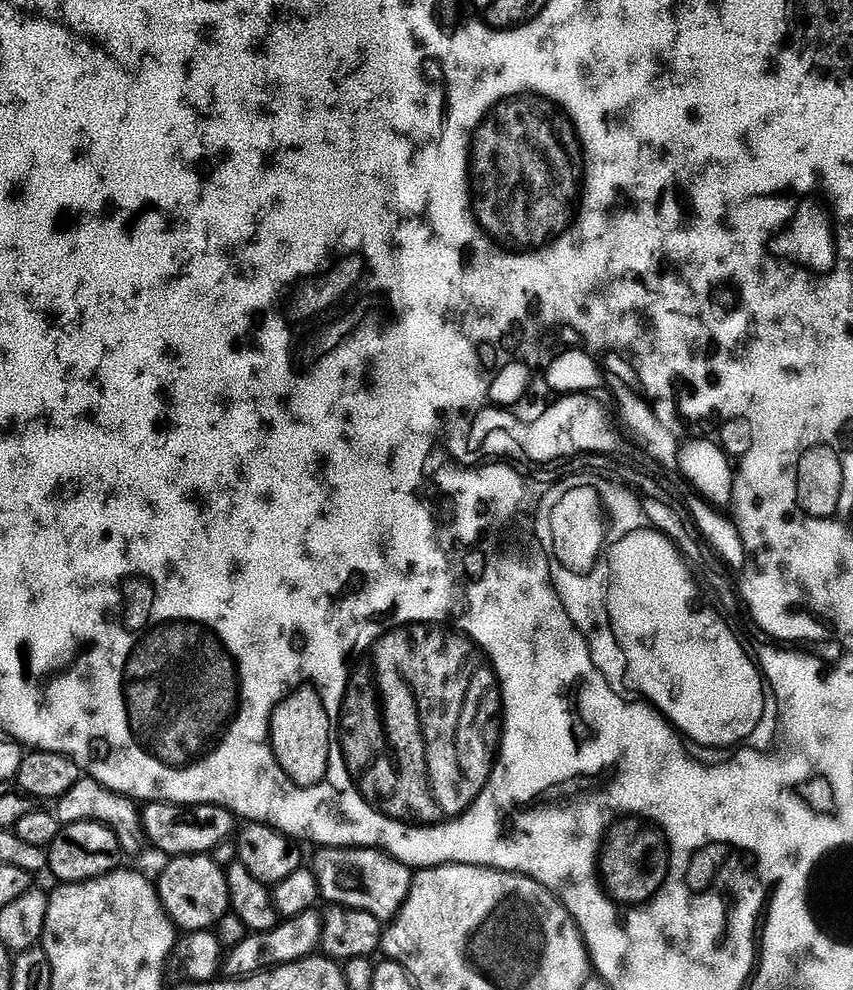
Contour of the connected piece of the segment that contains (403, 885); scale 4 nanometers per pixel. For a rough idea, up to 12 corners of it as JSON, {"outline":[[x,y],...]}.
{"outline":[[379,848],[315,849],[332,906],[391,921],[413,869]]}

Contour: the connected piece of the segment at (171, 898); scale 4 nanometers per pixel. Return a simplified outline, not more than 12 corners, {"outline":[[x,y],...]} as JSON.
{"outline":[[211,855],[173,856],[160,904],[181,933],[229,915],[225,869]]}

